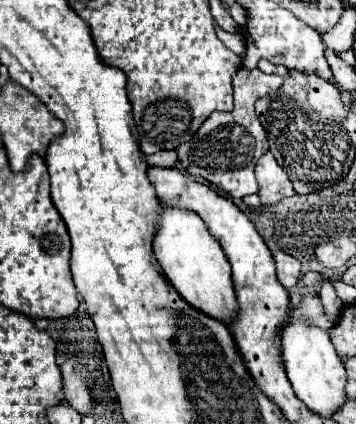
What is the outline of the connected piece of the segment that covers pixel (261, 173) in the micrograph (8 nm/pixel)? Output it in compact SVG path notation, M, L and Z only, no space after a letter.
M266 152L264 158L260 158L256 166L256 178L260 184L258 196L262 204L268 204L268 206L278 204L282 198L296 194L288 174L280 168L280 164L270 152Z

